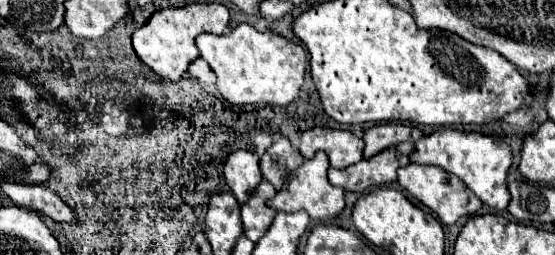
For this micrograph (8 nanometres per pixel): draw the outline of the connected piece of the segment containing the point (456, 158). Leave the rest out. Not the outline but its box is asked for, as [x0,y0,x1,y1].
[410,128,512,210]

